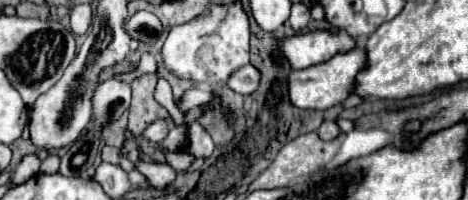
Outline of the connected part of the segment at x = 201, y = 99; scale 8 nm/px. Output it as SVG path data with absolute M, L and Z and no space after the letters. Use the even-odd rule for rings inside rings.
M196 85L196 87L190 87L188 91L184 91L178 107L182 113L188 113L192 107L204 105L210 99L212 99L212 89L208 85Z

